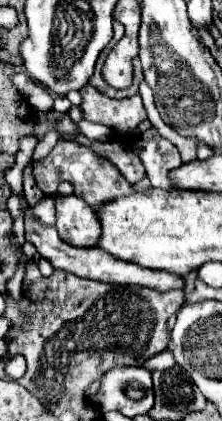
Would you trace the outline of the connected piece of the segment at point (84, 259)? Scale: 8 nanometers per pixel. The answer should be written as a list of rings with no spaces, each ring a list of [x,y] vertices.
[[[26,206],[24,208],[24,228],[26,228],[26,240],[30,244],[34,244],[34,248],[38,250],[38,254],[42,258],[46,258],[56,270],[66,270],[74,276],[80,278],[90,278],[96,282],[108,282],[108,284],[138,284],[138,286],[148,286],[154,288],[158,292],[166,292],[172,288],[184,288],[184,282],[180,276],[170,274],[170,272],[162,272],[162,270],[148,270],[142,266],[136,266],[132,262],[124,262],[114,258],[112,254],[106,254],[102,248],[74,248],[66,242],[62,242],[58,238],[58,232],[54,226],[46,226],[46,224],[38,224],[38,220],[32,214],[32,208]]]

